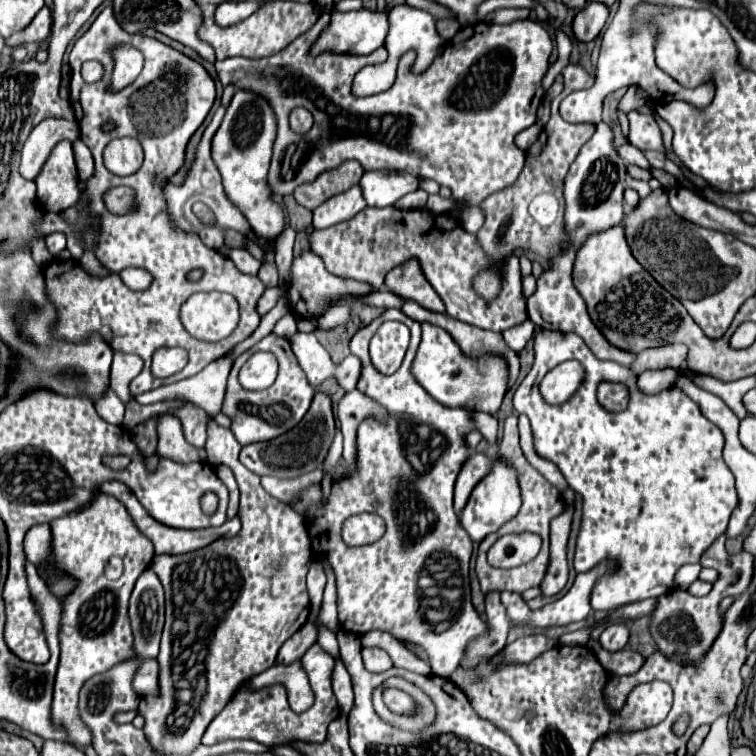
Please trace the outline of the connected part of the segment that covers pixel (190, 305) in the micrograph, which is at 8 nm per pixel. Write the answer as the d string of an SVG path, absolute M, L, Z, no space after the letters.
M204 296L202 306L194 306L194 298L188 298L180 310L186 332L202 342L224 340L236 330L238 318L234 296Z

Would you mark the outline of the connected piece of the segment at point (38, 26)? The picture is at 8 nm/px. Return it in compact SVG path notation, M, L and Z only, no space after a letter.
M44 6L36 18L32 20L32 24L28 26L28 30L52 30L52 10L48 6Z

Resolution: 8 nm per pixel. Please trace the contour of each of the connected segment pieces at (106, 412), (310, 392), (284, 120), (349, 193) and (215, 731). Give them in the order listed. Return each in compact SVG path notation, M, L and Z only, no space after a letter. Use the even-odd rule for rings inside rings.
M108 390L108 398L102 398L96 404L96 412L110 424L120 426L122 424L121 418L121 400L118 396L112 394L112 390Z
M268 334L264 340L260 340L256 346L252 346L248 352L244 352L238 360L248 360L258 350L272 352L278 358L278 364L280 364L278 382L274 382L264 392L248 392L238 384L236 370L232 370L230 378L228 378L228 384L226 384L222 410L220 410L222 414L226 414L232 420L232 432L234 432L234 436L240 444L272 440L272 438L292 430L302 420L302 416L308 412L308 408L312 404L312 398L314 398L314 388L304 378L304 372L300 370L300 364L296 362L296 356L292 354L292 348L290 348L288 340L284 340L276 334Z
M324 12L320 16L320 22L316 22L312 30L304 32L300 38L296 38L296 42L292 42L278 54L266 58L232 56L224 62L216 62L216 72L224 86L234 84L236 90L248 90L258 94L272 106L276 114L278 132L268 174L268 182L274 194L292 194L296 186L312 182L320 172L336 168L342 160L354 158L364 166L364 170L404 170L416 178L430 178L440 186L450 188L452 198L456 200L456 208L452 208L450 214L458 220L462 208L476 206L486 196L496 192L496 176L504 176L504 180L516 180L524 166L524 152L514 144L514 136L536 122L536 112L544 98L544 92L538 88L542 88L542 78L550 68L548 58L554 48L550 32L540 22L516 20L510 24L478 22L472 26L462 26L456 32L452 44L446 44L442 54L438 54L424 72L412 72L416 53L411 50L400 58L398 76L392 88L380 94L360 98L354 96L350 88L354 76L364 66L386 60L387 50L378 48L368 56L332 52L312 56L312 44L330 24L330 12ZM296 106L308 108L314 116L314 126L304 136L294 134L288 126L288 114Z
M356 184L356 186L348 188L346 192L340 192L340 194L328 198L326 202L322 202L314 210L314 226L316 228L334 226L338 222L352 218L352 214L358 214L364 208L366 208L366 202L364 202L362 190Z
M312 644L306 654L300 658L300 664L304 672L308 674L310 688L314 692L314 704L302 712L296 714L290 710L290 704L286 700L286 688L284 684L272 684L264 690L246 690L246 686L240 686L240 690L234 694L234 698L226 704L226 708L208 724L202 744L212 746L224 740L254 740L266 746L274 744L286 744L292 738L302 738L306 742L324 742L326 738L326 728L328 724L340 714L340 708L336 704L332 686L330 686L330 676L332 676L332 656L324 652L318 644Z

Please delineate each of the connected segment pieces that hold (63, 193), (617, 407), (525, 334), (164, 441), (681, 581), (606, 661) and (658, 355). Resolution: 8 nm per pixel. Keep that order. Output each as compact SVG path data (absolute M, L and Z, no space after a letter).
M60 142L52 150L48 164L44 164L44 170L34 182L38 186L38 200L46 210L62 212L78 202L82 190L78 186L78 170L70 142Z
M600 382L598 386L598 402L610 410L610 412L620 412L628 406L629 394L626 384L622 382Z
M528 320L528 322L520 324L520 326L508 328L508 330L504 330L504 332L502 332L504 342L506 342L514 352L518 352L518 350L522 350L522 348L526 346L526 342L532 338L534 328L536 328L536 326L532 324L532 320Z
M162 414L156 418L158 430L158 456L172 458L176 462L206 462L204 450L190 446L182 434L182 424L172 414Z
M692 564L692 566L684 566L682 570L680 570L680 574L676 574L676 588L680 588L680 590L686 590L696 578L698 578L698 574L700 574L700 570L702 570L702 566L700 564Z
M590 640L588 644L596 658L600 658L600 664L604 666L604 670L612 676L628 676L628 674L636 674L642 664L646 662L646 658L638 652L632 652L632 650L618 650L618 652L606 652L606 650L600 650L600 644L598 640Z
M666 344L658 348L642 350L636 358L636 362L630 366L634 374L642 374L644 370L658 370L658 368L682 368L686 364L688 348L684 344Z

